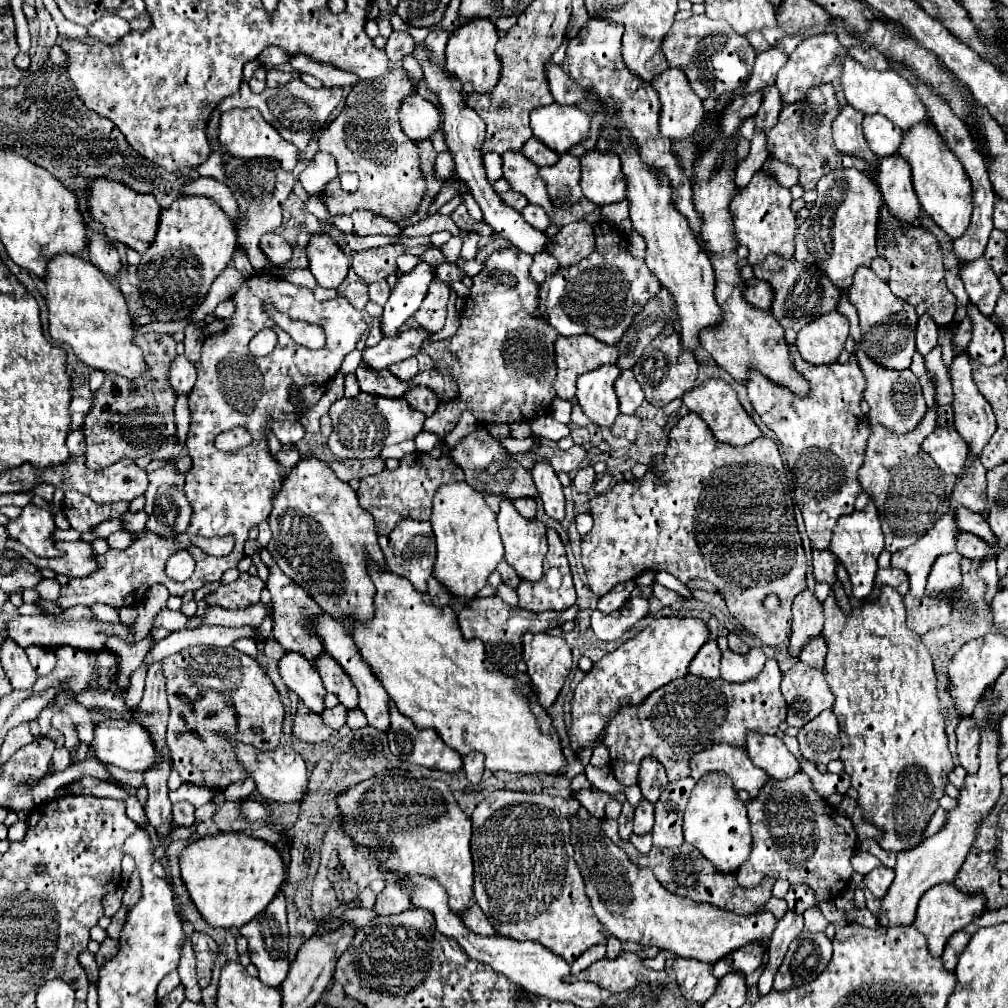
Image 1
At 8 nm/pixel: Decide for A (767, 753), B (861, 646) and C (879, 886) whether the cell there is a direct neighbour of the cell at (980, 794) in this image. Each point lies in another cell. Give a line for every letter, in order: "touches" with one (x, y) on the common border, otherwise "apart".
A: apart
B: touches (913, 848)
C: touches (891, 883)

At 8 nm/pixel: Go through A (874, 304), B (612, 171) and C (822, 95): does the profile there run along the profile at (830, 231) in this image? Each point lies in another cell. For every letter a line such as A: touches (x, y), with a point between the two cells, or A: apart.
A: touches (854, 273)
B: apart
C: touches (839, 170)

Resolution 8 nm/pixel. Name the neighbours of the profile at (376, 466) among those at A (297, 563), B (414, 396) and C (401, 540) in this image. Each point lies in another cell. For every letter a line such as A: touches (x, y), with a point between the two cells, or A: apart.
A: touches (336, 475)
B: apart
C: apart

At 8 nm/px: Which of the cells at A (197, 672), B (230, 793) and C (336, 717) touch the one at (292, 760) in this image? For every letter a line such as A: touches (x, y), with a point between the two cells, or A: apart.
A: touches (252, 748)
B: touches (254, 782)
C: apart

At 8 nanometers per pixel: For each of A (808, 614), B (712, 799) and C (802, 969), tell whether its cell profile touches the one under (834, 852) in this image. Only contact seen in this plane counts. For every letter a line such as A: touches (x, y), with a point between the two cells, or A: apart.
A: apart
B: touches (751, 837)
C: apart

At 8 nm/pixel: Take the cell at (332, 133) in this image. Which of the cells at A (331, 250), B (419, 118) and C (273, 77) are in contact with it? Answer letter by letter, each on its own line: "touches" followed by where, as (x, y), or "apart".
A: apart
B: touches (399, 120)
C: apart

